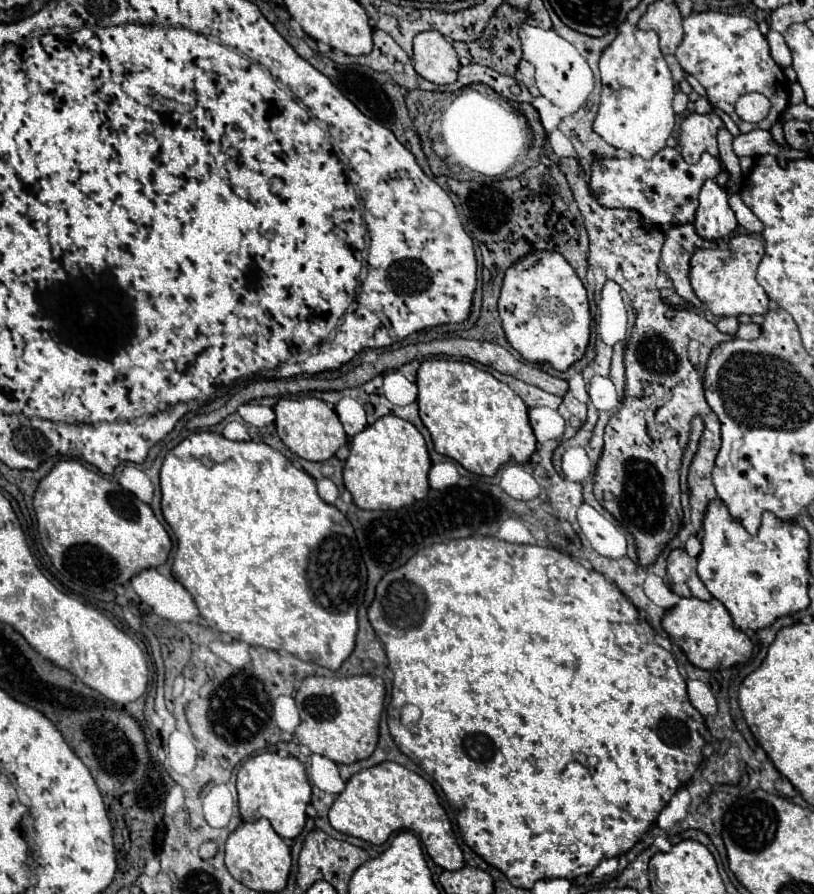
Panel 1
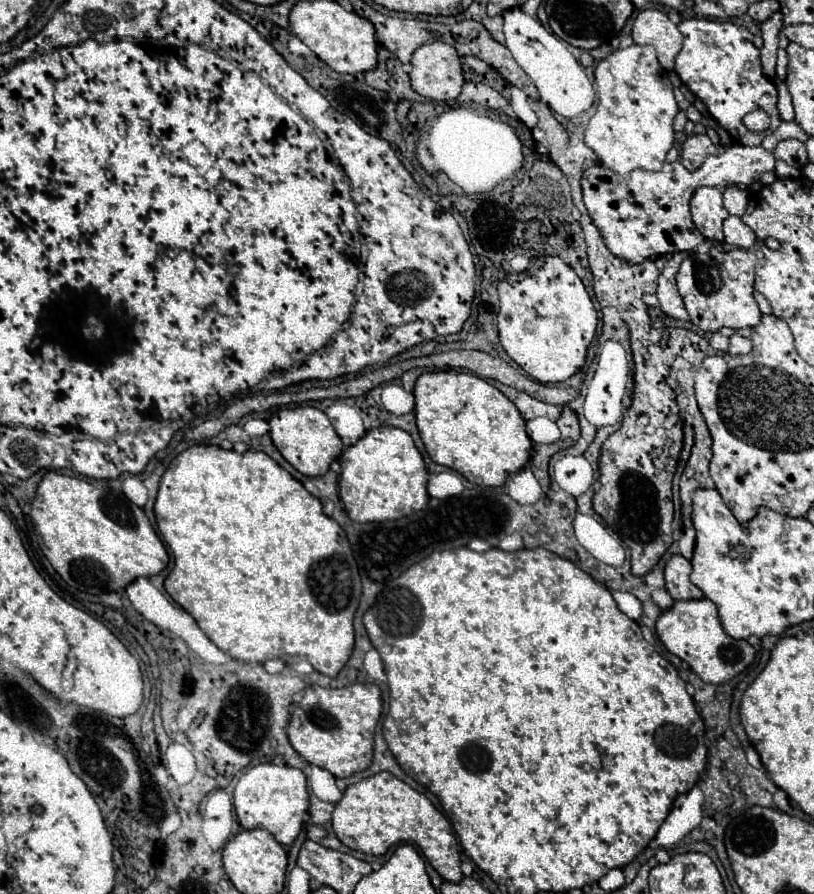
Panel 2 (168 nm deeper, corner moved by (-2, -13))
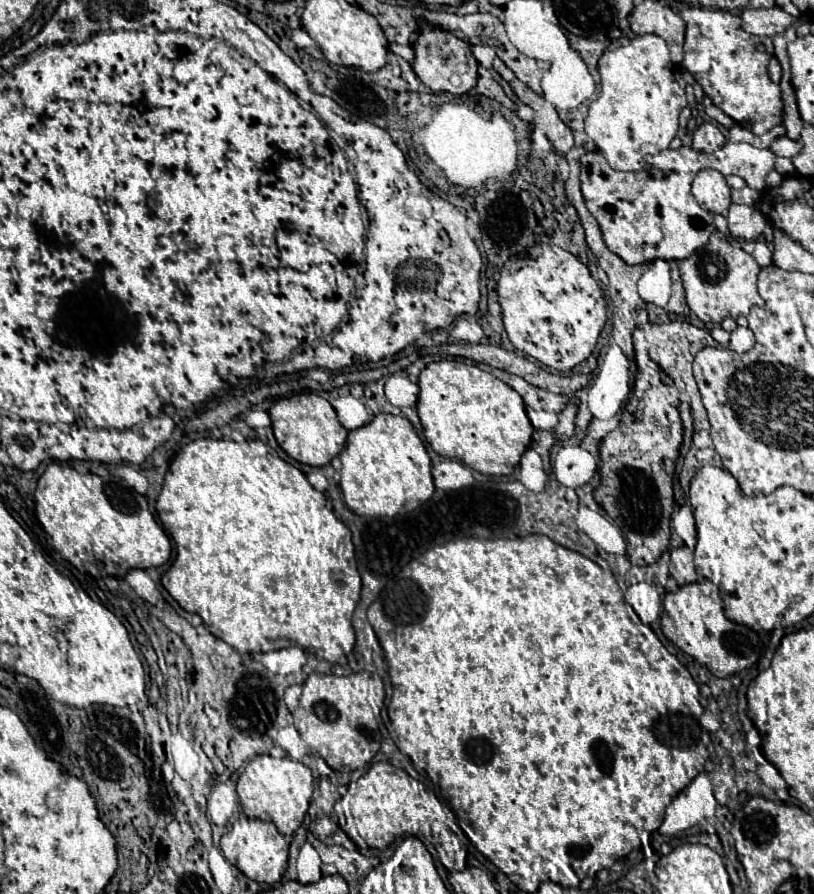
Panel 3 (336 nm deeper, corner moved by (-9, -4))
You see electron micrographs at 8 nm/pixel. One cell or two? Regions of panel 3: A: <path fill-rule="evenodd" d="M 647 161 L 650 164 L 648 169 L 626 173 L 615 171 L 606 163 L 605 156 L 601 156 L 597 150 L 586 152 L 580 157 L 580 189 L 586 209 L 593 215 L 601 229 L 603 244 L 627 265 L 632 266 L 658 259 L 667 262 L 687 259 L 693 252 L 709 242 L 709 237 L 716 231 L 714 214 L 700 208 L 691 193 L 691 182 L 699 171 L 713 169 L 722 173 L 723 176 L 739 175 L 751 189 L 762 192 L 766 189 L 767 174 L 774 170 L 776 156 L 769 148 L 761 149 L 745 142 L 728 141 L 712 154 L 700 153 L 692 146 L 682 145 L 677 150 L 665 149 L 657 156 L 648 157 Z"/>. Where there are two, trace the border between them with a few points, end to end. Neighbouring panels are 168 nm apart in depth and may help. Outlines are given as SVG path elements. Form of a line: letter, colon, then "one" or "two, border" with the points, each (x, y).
A: one

